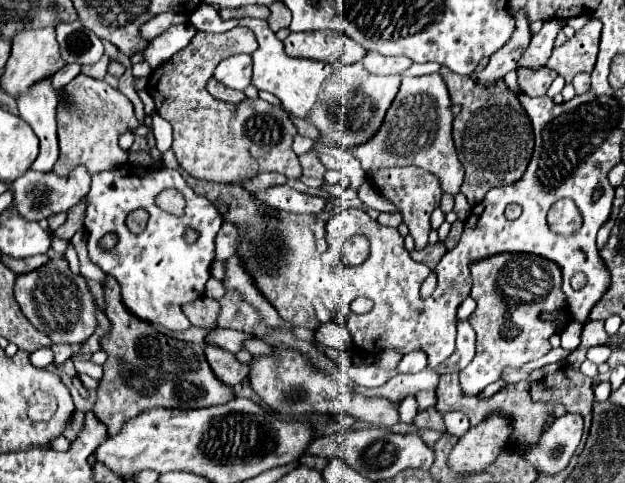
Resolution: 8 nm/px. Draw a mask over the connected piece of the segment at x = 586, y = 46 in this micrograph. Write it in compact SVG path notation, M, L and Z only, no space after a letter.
M592 18L582 30L574 34L574 38L570 38L560 48L554 48L546 66L564 76L566 84L572 82L578 72L592 72L598 56L600 30L600 20Z

